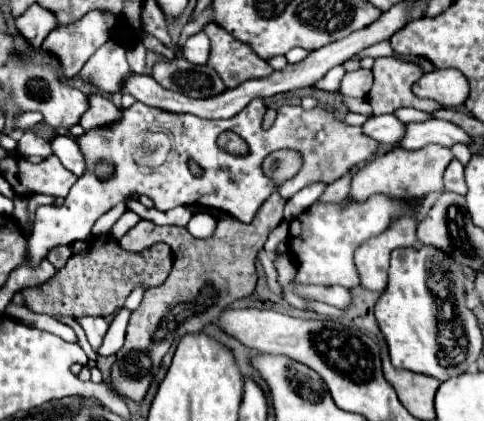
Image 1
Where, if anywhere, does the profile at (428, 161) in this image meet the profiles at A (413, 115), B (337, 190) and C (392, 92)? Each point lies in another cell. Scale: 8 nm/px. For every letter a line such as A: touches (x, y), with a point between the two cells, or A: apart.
A: apart
B: touches (350, 184)
C: apart

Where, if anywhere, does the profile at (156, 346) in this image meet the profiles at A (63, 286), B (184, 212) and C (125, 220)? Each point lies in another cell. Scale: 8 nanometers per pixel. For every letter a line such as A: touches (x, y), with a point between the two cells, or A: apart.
A: touches (170, 269)
B: touches (162, 225)
C: touches (129, 229)

